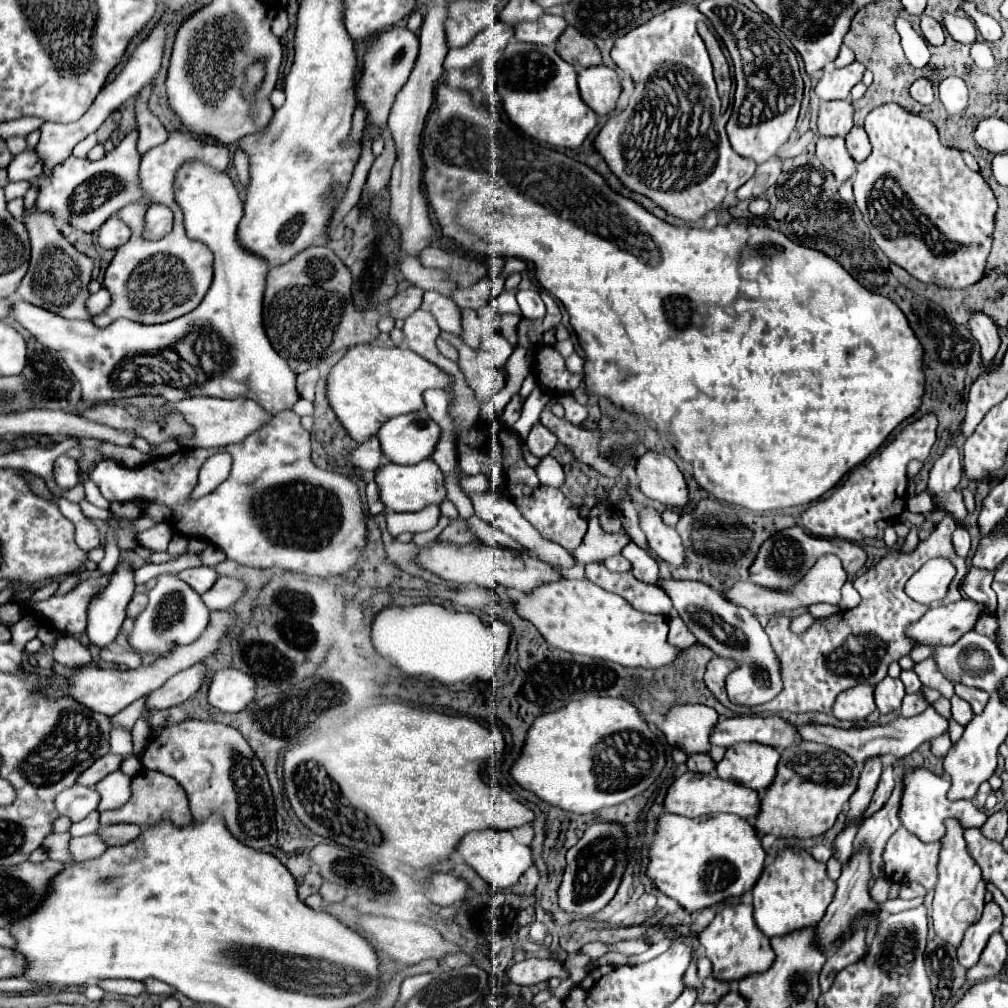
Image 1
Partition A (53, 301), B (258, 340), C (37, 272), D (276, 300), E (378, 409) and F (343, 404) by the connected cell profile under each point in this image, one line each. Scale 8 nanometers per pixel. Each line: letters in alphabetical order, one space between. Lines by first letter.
A C
B
D
E F

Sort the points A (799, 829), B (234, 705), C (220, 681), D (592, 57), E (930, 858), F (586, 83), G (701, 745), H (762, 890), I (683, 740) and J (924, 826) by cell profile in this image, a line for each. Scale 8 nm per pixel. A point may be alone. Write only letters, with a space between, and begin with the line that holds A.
A
B C
D
E
F
G I
H
J

